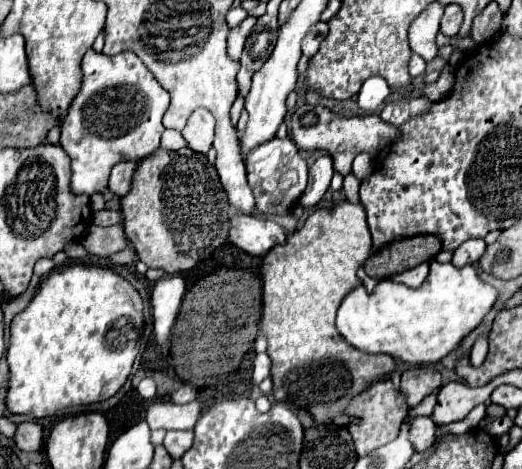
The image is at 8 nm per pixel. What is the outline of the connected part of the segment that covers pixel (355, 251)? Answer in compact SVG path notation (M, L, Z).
M347 200L329 210L317 208L299 230L289 234L285 244L269 250L261 264L261 332L267 338L267 354L271 358L273 396L275 400L309 410L317 422L325 424L331 424L333 416L343 414L343 408L355 394L395 370L391 356L359 352L335 330L335 314L341 300L349 290L361 284L357 278L359 266L363 266L371 278L385 280L433 260L443 248L437 236L425 234L391 242L371 254L371 234L365 218L363 206Z

